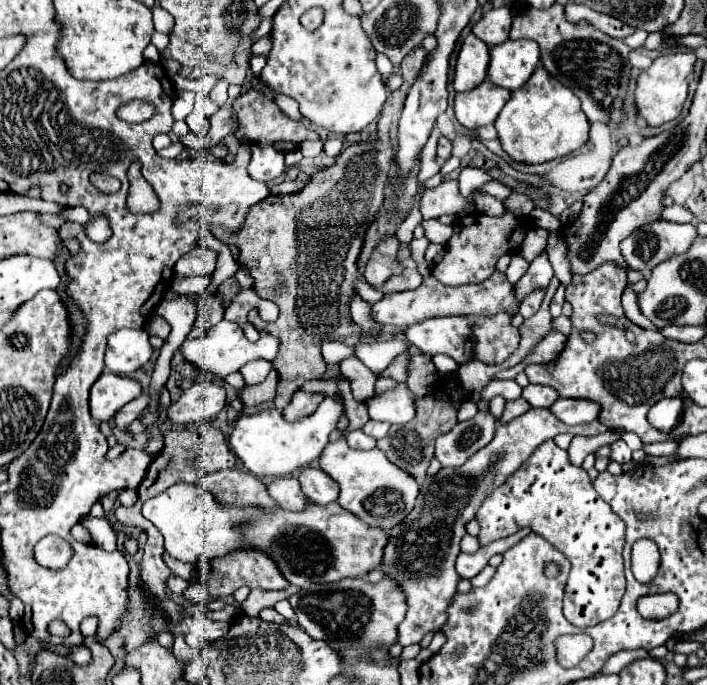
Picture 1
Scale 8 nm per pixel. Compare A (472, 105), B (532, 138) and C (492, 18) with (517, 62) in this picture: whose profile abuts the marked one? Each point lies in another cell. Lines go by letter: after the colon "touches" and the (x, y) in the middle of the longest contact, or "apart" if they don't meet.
A: touches (497, 85)
B: touches (527, 79)
C: touches (499, 43)

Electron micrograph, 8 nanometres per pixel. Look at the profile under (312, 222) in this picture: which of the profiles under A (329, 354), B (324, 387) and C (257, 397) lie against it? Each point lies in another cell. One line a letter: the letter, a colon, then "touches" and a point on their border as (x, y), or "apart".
A: touches (331, 341)
B: touches (310, 380)
C: touches (275, 389)

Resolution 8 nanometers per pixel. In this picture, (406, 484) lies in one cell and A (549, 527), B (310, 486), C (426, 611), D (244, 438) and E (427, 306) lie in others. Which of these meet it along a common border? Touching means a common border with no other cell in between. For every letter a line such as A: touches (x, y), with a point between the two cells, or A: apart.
A: apart
B: touches (333, 480)
C: touches (410, 510)
D: touches (324, 448)
E: apart

